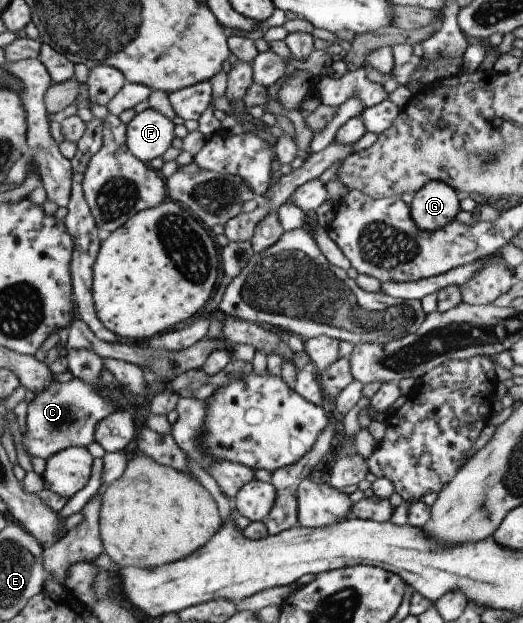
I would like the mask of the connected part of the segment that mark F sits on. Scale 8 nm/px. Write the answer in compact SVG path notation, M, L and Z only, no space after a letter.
M153 107L141 111L129 124L127 144L146 163L163 156L175 140L175 124Z

